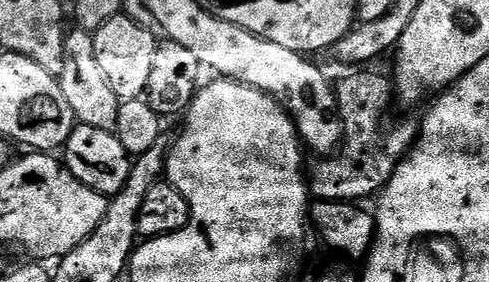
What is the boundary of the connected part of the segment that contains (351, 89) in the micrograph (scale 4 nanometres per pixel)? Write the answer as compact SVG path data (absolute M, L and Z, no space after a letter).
M351 70L343 81L334 85L339 100L340 114L344 121L345 134L342 147L334 156L318 161L319 165L309 172L309 192L315 200L345 200L363 202L366 196L374 197L382 192L389 182L395 167L414 145L420 125L399 124L391 132L388 140L383 140L383 115L391 100L393 104L393 84L390 79L378 76L371 70Z

